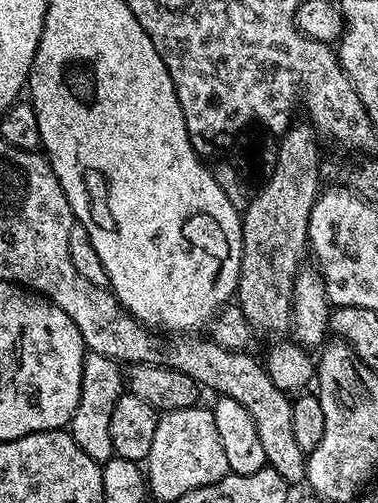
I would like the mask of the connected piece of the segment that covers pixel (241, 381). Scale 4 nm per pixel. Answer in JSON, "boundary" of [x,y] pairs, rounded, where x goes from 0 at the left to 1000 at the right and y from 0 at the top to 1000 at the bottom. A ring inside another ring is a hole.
{"boundary":[[[468,670],[437,698],[434,728],[460,730],[503,746],[534,771],[556,769],[577,777],[577,787],[632,797],[653,821],[664,821],[664,837],[675,837],[675,853],[685,861],[685,879],[696,885],[701,918],[738,940],[757,960],[804,962],[812,952],[812,899],[791,893],[780,877],[780,859],[770,853],[770,813],[775,793],[757,779],[741,777],[717,757],[709,738],[688,720],[680,722],[648,698],[590,694],[590,686],[569,686],[550,670]]]}

